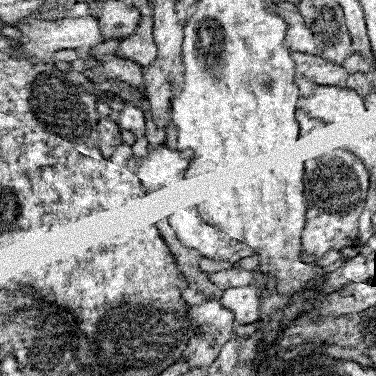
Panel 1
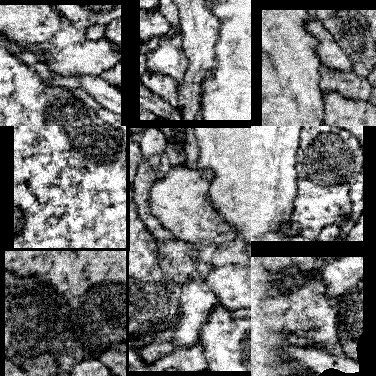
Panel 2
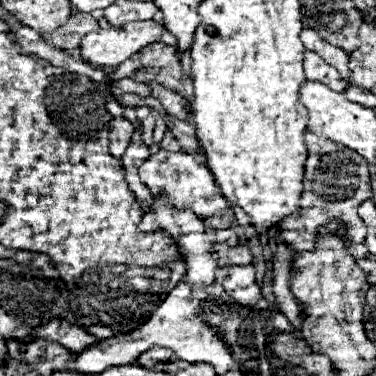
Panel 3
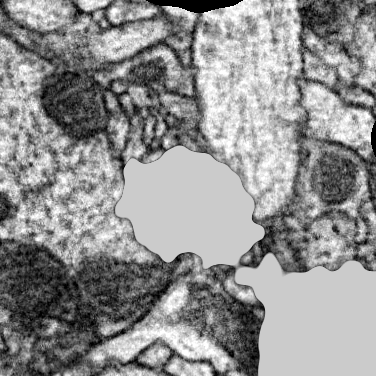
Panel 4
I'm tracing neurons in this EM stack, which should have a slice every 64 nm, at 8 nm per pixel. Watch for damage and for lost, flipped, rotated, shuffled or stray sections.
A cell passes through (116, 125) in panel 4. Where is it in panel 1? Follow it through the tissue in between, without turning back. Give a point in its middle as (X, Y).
(110, 132)

